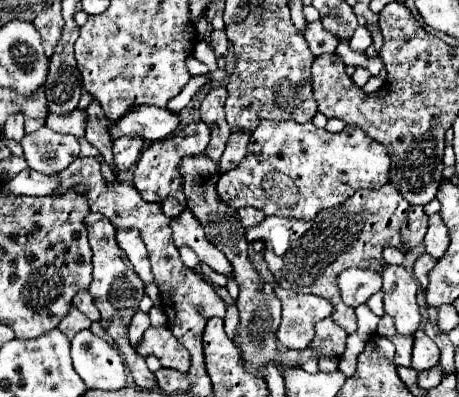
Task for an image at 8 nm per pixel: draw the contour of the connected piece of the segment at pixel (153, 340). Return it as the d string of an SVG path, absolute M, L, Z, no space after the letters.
M167 326L147 328L135 350L143 358L147 356L159 358L163 368L173 368L183 374L189 370L189 352L183 348L183 344L179 344L179 340L171 334Z

